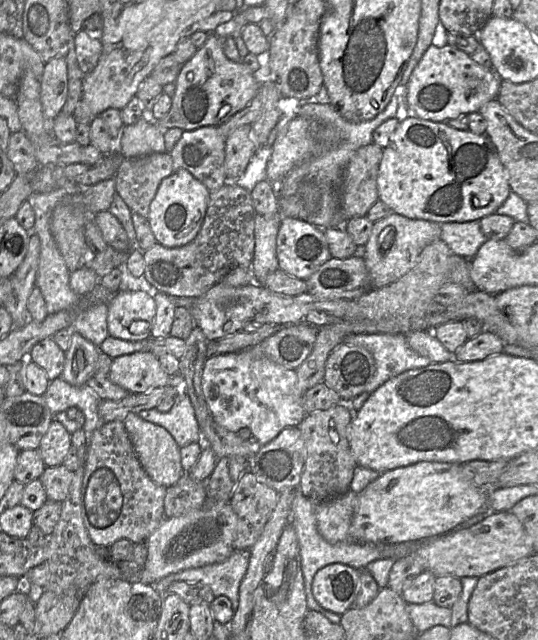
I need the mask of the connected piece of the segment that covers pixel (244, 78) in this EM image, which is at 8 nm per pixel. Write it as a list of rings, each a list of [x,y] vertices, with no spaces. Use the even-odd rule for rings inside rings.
[[[217,33],[208,34],[205,44],[183,65],[179,73],[171,109],[164,118],[153,120],[158,127],[177,127],[186,131],[204,126],[219,126],[244,109],[259,92],[262,74],[253,73],[242,62],[229,60]]]

